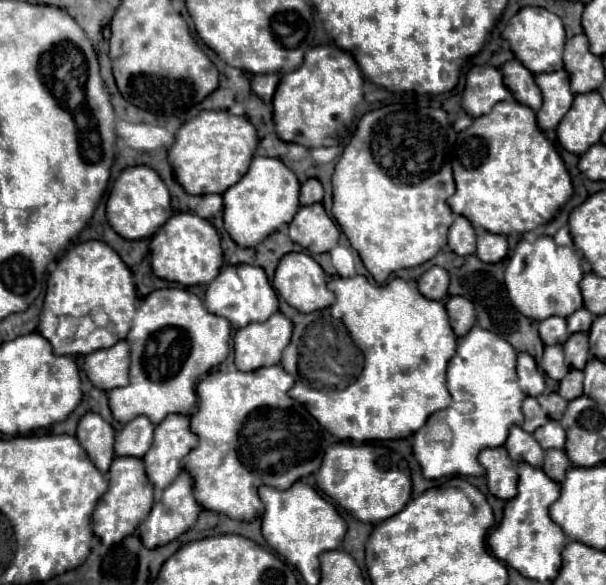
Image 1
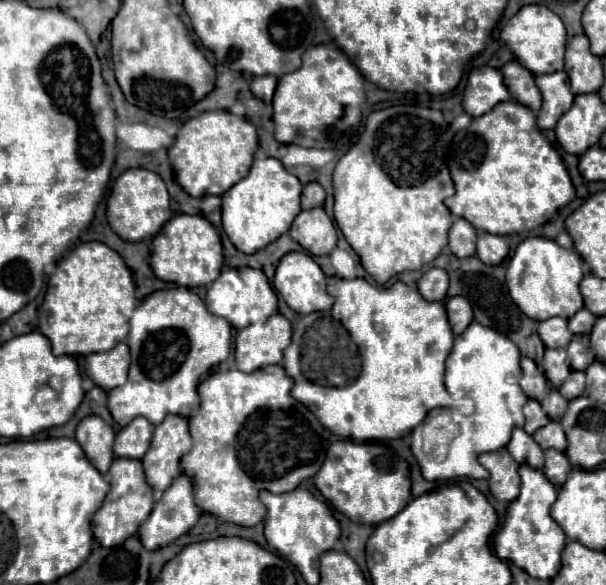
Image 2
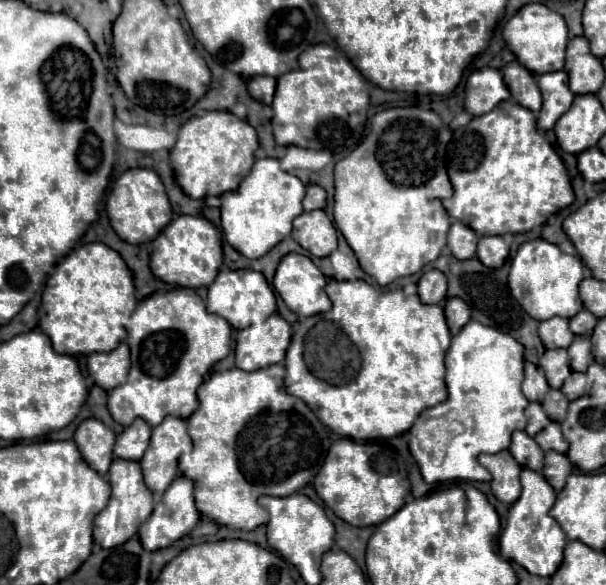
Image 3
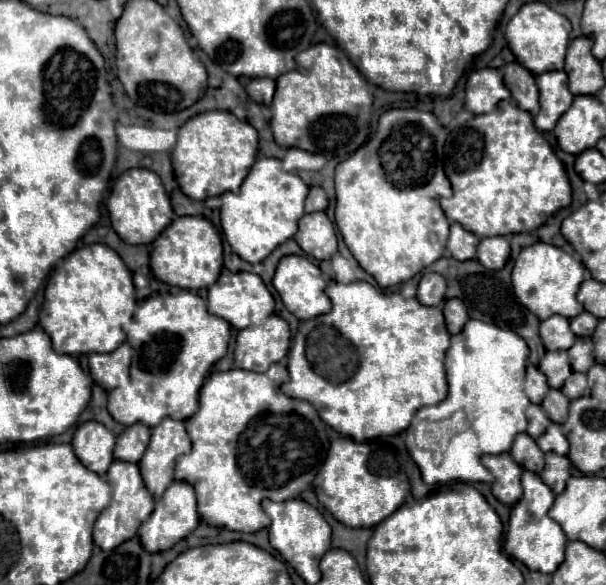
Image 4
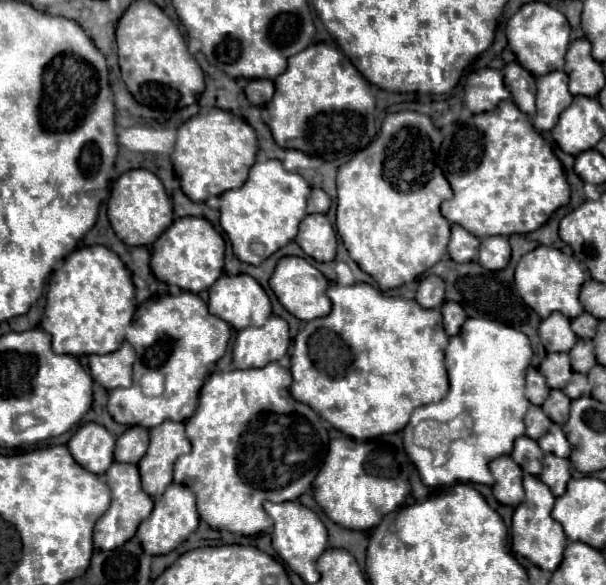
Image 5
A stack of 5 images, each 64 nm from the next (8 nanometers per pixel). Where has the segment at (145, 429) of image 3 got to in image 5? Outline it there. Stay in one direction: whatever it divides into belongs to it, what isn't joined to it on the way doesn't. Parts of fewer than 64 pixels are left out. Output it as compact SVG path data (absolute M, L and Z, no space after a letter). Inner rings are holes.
M132 426L116 440L114 460L136 464L144 456L144 450L148 450L148 430L142 426Z

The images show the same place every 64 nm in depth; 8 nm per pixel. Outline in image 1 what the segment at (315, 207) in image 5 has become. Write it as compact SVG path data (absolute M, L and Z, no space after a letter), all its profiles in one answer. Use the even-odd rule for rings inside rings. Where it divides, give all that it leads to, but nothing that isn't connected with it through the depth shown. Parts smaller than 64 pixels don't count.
M308 178L308 180L302 184L302 188L300 188L300 204L302 204L302 206L314 204L314 202L322 202L322 196L324 196L322 184L320 184L316 178Z

